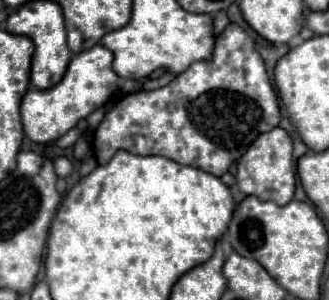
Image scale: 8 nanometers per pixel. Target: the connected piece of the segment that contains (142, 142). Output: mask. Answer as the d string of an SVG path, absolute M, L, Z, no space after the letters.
M229 23L227 29L215 39L213 57L209 61L195 61L187 71L177 75L161 89L137 91L123 97L97 127L93 151L101 165L105 165L119 149L125 149L135 155L161 155L181 165L197 167L221 177L243 155L243 151L247 151L257 135L277 127L279 119L281 113L277 95L271 87L265 63L257 53L253 39L237 23Z

